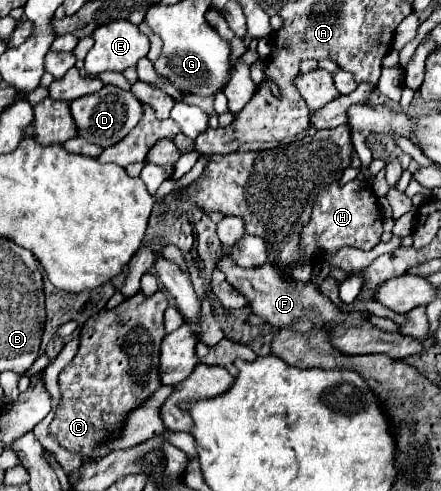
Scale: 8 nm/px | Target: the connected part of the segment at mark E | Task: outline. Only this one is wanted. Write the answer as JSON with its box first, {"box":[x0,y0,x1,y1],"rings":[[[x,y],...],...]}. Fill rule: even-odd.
{"box":[84,19,150,75],"rings":[[[124,19],[98,27],[92,37],[94,47],[84,61],[84,71],[88,75],[98,75],[100,71],[124,71],[146,57],[150,47],[148,37],[140,33],[138,25]]]}

